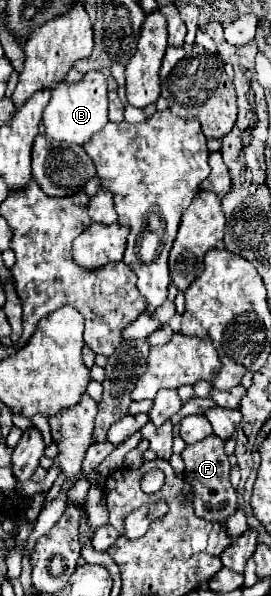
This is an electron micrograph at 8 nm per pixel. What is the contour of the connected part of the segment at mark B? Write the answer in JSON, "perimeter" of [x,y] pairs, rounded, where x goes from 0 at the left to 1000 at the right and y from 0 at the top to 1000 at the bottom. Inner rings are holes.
{"perimeter":[[[325,121],[310,124],[303,138],[288,141],[221,141],[221,148],[199,148],[192,164],[162,185],[155,198],[170,211],[170,228],[214,238],[251,242],[317,242],[354,221],[369,221],[399,208],[399,151],[391,151],[391,131],[376,121]]]}

